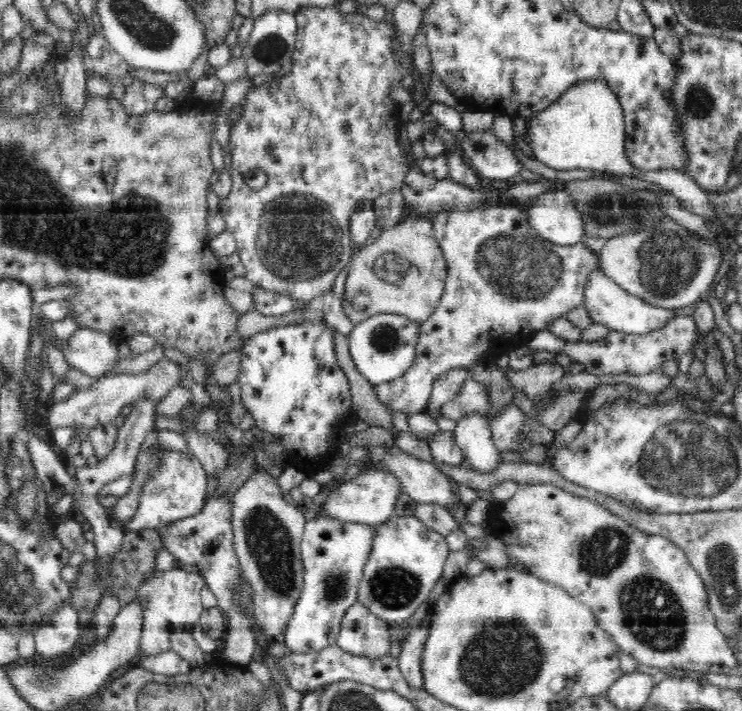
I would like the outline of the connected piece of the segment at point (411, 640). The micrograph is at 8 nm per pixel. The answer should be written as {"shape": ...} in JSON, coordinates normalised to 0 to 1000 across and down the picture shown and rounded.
{"shape":[[[573,882],[561,883],[543,903],[539,924],[535,925],[538,942],[555,968],[570,968],[569,925],[571,909],[578,895]]]}

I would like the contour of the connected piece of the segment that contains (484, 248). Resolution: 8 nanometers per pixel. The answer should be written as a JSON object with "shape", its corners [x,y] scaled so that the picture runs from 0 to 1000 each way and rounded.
{"shape":[[[666,287],[663,290],[655,290],[655,293],[639,294],[636,297],[597,297],[588,300],[581,309],[585,333],[590,339],[592,347],[597,352],[600,368],[602,370],[600,408],[585,439],[566,454],[566,467],[563,467],[563,477],[561,478],[561,495],[558,495],[555,513],[550,515],[550,520],[539,532],[531,532],[526,537],[512,537],[512,540],[503,543],[507,546],[507,550],[504,550],[507,560],[531,581],[561,582],[561,579],[573,579],[574,571],[577,571],[577,563],[580,563],[580,554],[582,554],[582,540],[588,537],[590,529],[596,529],[596,526],[601,526],[604,520],[612,520],[612,518],[633,518],[644,506],[646,509],[666,509],[677,495],[686,495],[690,488],[698,487],[698,484],[710,484],[712,475],[717,470],[739,466],[739,459],[747,450],[755,447],[755,444],[761,444],[765,437],[784,433],[787,408],[790,408],[790,399],[792,399],[792,390],[802,377],[809,376],[810,366],[803,361],[802,354],[792,349],[787,340],[779,340],[779,343],[771,343],[771,346],[755,346],[716,326],[712,314],[712,301],[704,293]]]}

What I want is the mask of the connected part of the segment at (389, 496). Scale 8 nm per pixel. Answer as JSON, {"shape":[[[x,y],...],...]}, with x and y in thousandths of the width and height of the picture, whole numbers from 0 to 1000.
{"shape":[[[520,658],[491,662],[478,671],[473,669],[462,678],[450,681],[434,709],[431,724],[470,736],[512,737],[531,726],[531,712],[534,712],[539,692],[543,692],[539,674],[535,674]]]}

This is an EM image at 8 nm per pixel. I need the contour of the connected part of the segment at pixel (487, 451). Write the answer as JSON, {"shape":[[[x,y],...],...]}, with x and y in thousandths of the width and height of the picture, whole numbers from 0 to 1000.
{"shape":[[[636,581],[621,588],[612,615],[629,654],[640,662],[660,664],[677,651],[675,634],[666,627],[655,585]]]}

